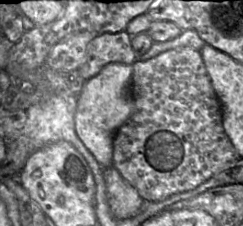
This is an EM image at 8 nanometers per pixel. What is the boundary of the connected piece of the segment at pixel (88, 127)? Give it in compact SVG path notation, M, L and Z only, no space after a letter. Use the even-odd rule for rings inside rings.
M109 63L94 77L86 80L77 97L75 128L78 137L105 168L113 166L113 140L118 128L133 112L130 94L132 65Z

